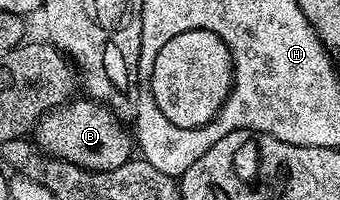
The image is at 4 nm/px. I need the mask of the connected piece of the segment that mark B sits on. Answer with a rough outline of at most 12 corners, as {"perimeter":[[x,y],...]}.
{"perimeter":[[71,99],[32,133],[47,156],[114,170],[136,152],[111,108]]}

